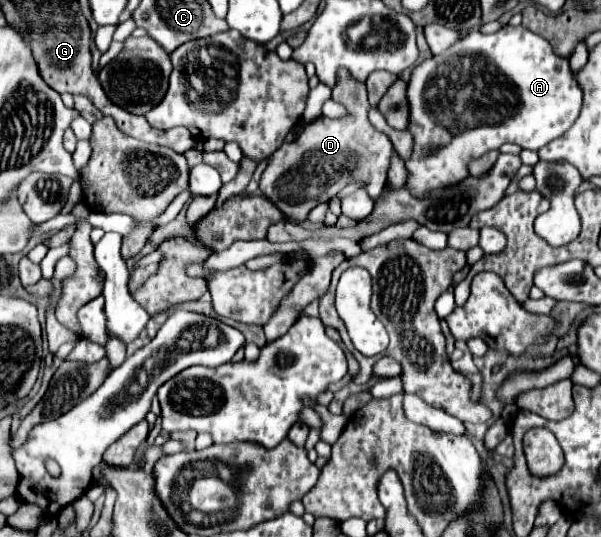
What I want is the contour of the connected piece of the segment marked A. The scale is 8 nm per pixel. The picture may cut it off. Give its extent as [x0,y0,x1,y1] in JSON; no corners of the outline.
[405,25,583,199]

